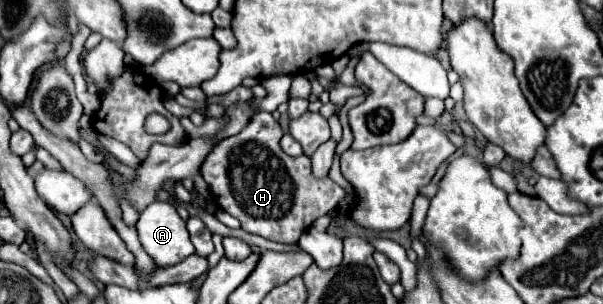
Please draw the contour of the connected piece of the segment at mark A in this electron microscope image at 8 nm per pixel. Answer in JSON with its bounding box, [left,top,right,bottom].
[136,202,194,266]

